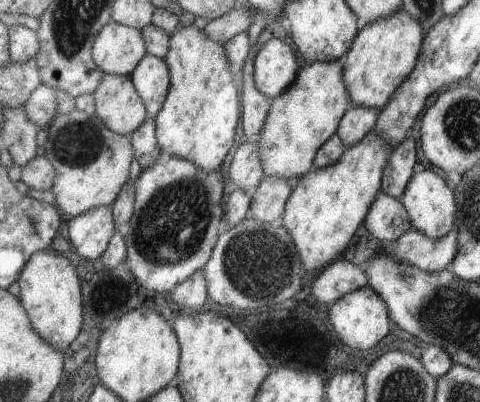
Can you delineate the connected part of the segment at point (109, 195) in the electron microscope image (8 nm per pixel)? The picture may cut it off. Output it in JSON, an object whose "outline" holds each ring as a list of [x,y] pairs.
{"outline":[[[73,109],[68,114],[57,114],[46,126],[46,142],[44,142],[43,157],[54,168],[54,180],[50,192],[54,195],[54,206],[66,216],[80,216],[98,206],[111,206],[120,193],[124,182],[129,178],[130,163],[134,158],[130,135],[120,135],[111,132],[95,116]]]}

